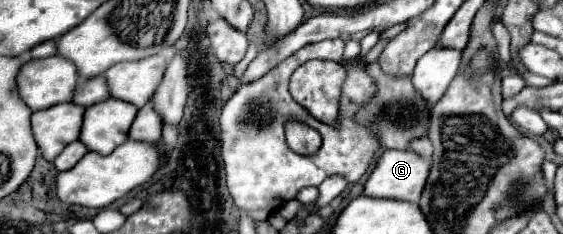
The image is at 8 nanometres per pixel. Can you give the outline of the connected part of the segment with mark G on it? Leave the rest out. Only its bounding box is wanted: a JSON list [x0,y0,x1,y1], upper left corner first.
[363,150,431,202]

